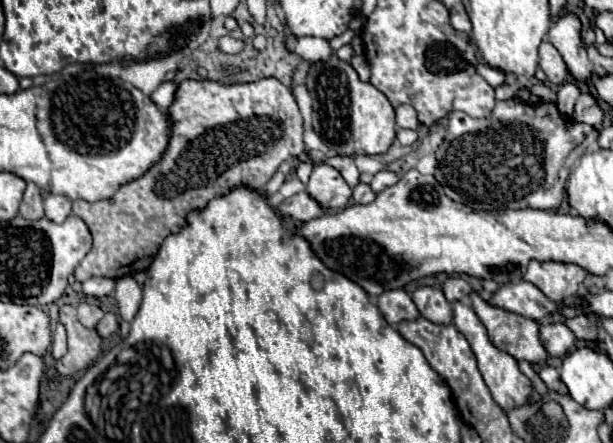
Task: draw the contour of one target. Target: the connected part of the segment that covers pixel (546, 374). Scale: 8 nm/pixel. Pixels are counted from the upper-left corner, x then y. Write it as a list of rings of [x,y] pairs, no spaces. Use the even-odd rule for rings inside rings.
[[[544,364],[542,370],[540,370],[540,378],[542,378],[544,384],[548,386],[548,390],[558,390],[560,394],[566,394],[566,386],[564,386],[564,382],[560,380],[560,374],[558,374],[558,370],[556,370],[554,366]]]

